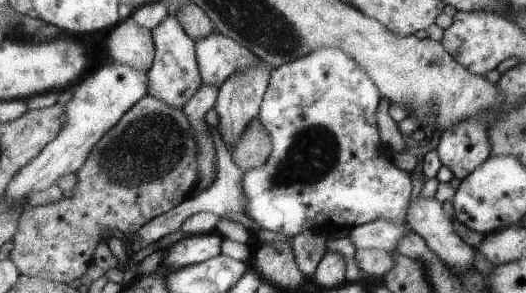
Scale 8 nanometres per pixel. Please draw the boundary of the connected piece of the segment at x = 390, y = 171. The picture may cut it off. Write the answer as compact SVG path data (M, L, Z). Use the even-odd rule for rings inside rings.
M320 47L272 69L259 119L274 139L273 151L262 167L244 173L244 193L248 197L245 215L261 229L292 239L308 229L331 233L338 227L351 229L376 219L407 223L412 177L392 163L381 138L377 118L381 97L374 79L355 57L338 47Z

